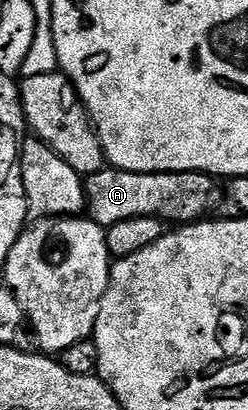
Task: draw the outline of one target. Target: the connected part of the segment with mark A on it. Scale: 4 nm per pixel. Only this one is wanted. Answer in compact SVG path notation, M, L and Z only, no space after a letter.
M105 169L87 176L86 195L90 200L90 215L101 227L113 227L118 221L130 221L130 217L154 217L172 225L191 225L203 220L207 211L215 212L222 198L222 187L205 171L163 171L162 173L134 173Z

